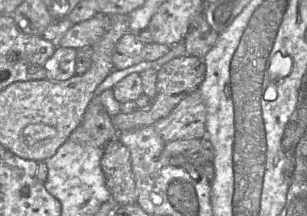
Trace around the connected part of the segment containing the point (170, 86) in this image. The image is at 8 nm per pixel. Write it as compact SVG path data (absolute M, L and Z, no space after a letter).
M191 55L171 59L157 71L156 95L151 106L138 109L130 114L120 112L112 117L113 125L119 132L153 126L158 120L167 116L183 98L194 91L198 91L198 87L205 78L205 73L206 67L203 59Z

